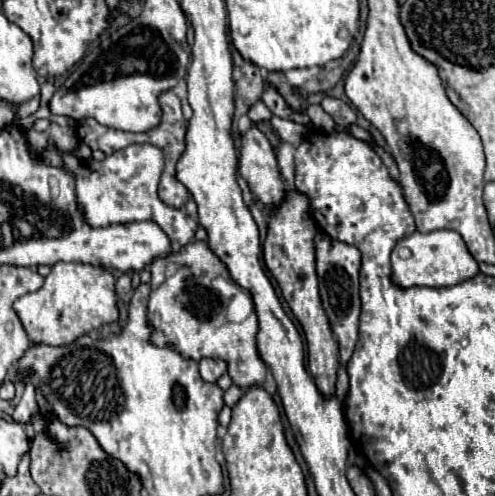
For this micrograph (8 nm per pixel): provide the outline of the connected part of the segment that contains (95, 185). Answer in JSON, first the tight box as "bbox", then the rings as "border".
{"bbox":[63,144,199,246],"border":[[[133,144],[127,146],[105,160],[87,160],[79,162],[75,156],[63,154],[63,162],[69,168],[71,176],[77,182],[77,200],[85,206],[85,220],[91,226],[109,226],[109,224],[125,224],[125,222],[141,222],[153,220],[159,228],[169,236],[173,244],[185,246],[195,238],[199,228],[197,220],[185,214],[181,208],[171,208],[163,204],[157,196],[157,184],[163,172],[163,154],[153,144]]]}

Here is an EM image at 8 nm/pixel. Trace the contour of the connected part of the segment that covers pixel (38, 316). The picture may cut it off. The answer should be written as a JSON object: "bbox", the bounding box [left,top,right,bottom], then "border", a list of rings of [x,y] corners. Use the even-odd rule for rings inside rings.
{"bbox":[13,262,119,346],"border":[[[57,262],[41,290],[21,296],[13,308],[19,314],[27,336],[35,344],[47,346],[75,344],[79,336],[93,336],[101,326],[119,322],[113,274],[103,266],[81,262]]]}

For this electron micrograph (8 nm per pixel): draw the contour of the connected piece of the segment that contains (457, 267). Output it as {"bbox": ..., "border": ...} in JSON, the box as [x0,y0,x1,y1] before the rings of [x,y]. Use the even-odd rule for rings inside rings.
{"bbox":[391,230,479,288],"border":[[[433,230],[427,234],[413,232],[411,236],[395,244],[391,262],[393,262],[393,274],[391,274],[393,282],[401,288],[413,288],[413,286],[445,288],[479,274],[475,258],[469,254],[463,238],[453,230]]]}

